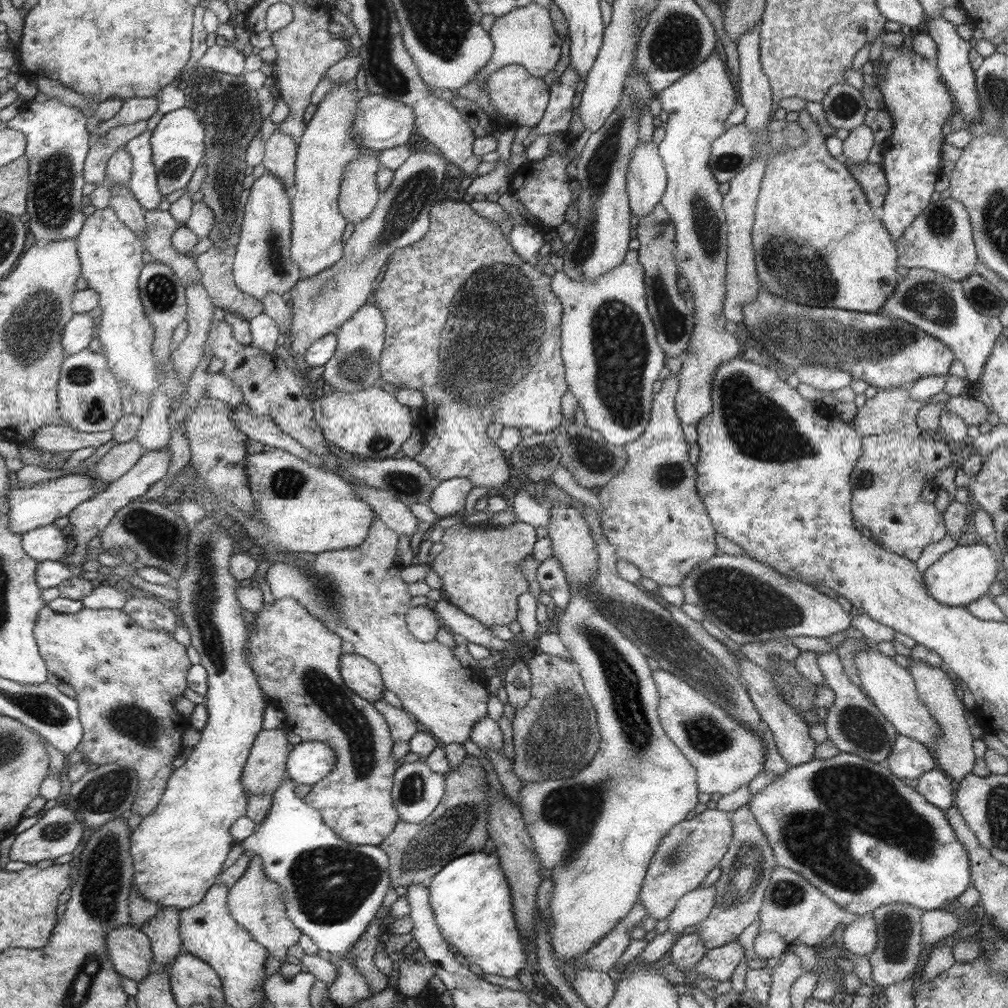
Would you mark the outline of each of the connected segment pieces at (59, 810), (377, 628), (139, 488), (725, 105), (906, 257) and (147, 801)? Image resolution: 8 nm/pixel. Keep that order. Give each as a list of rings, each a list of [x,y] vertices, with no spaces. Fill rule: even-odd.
[[[65,802],[62,805],[55,805],[35,825],[15,836],[9,858],[38,866],[42,865],[44,860],[55,861],[66,854],[73,854],[75,848],[83,840],[86,827],[84,822],[79,819],[78,814],[65,806]]]
[[[375,519],[369,526],[368,536],[365,541],[355,548],[325,551],[322,556],[315,556],[307,562],[309,572],[299,570],[297,566],[276,563],[271,565],[265,576],[265,583],[274,600],[291,598],[300,603],[313,618],[320,619],[325,627],[333,634],[339,635],[344,644],[350,645],[350,650],[363,655],[375,663],[380,670],[384,686],[401,702],[402,709],[408,713],[421,729],[433,735],[439,744],[461,744],[470,738],[471,730],[480,718],[487,714],[487,698],[481,696],[479,684],[473,682],[475,671],[463,668],[447,646],[441,646],[435,641],[419,642],[409,634],[406,625],[406,614],[410,609],[411,595],[407,591],[407,583],[399,576],[399,566],[393,562],[397,550],[397,538],[393,530]]]
[[[169,449],[158,451],[148,451],[141,460],[131,469],[128,470],[119,480],[115,479],[107,489],[91,497],[89,501],[79,504],[75,510],[68,516],[68,523],[72,525],[71,539],[74,539],[79,550],[87,550],[87,544],[95,537],[101,538],[101,535],[107,531],[107,527],[111,525],[111,521],[115,519],[119,510],[131,504],[136,500],[145,499],[145,495],[149,492],[149,488],[159,482],[161,478],[168,476],[169,467],[173,453]]]
[[[718,46],[705,62],[657,94],[657,99],[661,100],[661,123],[664,125],[664,137],[658,143],[658,153],[667,172],[667,188],[659,202],[675,227],[674,259],[678,272],[687,280],[685,291],[692,292],[689,306],[694,329],[686,350],[679,356],[682,365],[675,402],[681,424],[691,425],[697,425],[703,416],[712,412],[711,382],[717,366],[740,356],[742,350],[737,338],[723,328],[726,320],[723,301],[727,228],[721,210],[721,194],[717,192],[719,184],[707,168],[709,147],[725,132],[725,120],[735,106],[735,90],[731,86],[727,66],[717,56],[721,52]]]
[[[951,197],[935,198],[895,240],[895,247],[897,254],[900,254],[898,263],[903,268],[932,270],[954,281],[975,273],[977,260],[969,216],[963,205]]]
[[[46,606],[40,610],[35,627],[35,638],[48,669],[69,684],[80,702],[81,718],[84,722],[84,740],[77,747],[84,759],[98,766],[121,764],[136,770],[139,790],[131,812],[142,817],[151,816],[164,800],[169,779],[176,772],[173,760],[179,758],[184,748],[183,736],[189,720],[175,709],[175,698],[183,696],[190,688],[188,676],[191,660],[183,644],[174,640],[165,631],[143,628],[123,610],[103,608],[93,610],[85,607],[78,613],[58,613]]]

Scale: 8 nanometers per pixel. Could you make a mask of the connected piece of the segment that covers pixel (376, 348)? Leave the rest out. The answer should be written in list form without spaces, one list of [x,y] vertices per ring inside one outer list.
[[[363,305],[348,320],[335,330],[338,344],[334,356],[323,365],[320,376],[339,392],[359,392],[375,384],[379,384],[380,357],[384,348],[386,326],[380,313],[374,305]]]

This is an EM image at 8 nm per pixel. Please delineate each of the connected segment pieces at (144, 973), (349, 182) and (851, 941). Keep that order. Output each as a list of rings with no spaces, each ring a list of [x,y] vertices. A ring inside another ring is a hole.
[[[121,926],[108,936],[113,964],[122,977],[141,984],[152,974],[154,952],[148,934],[135,926]]]
[[[357,155],[351,163],[345,165],[344,176],[342,176],[340,185],[340,194],[338,197],[340,213],[345,222],[351,222],[355,225],[365,220],[376,208],[376,202],[380,198],[379,188],[376,186],[376,171],[380,163],[378,158],[370,155]]]
[[[865,916],[850,922],[842,930],[837,942],[855,956],[871,954],[877,942],[874,920],[871,916]]]

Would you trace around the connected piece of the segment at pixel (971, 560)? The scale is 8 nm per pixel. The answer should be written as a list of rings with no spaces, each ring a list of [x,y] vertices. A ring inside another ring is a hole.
[[[982,542],[978,544],[960,543],[956,548],[944,554],[935,565],[923,573],[924,583],[928,586],[930,595],[940,603],[947,606],[966,606],[977,600],[980,596],[987,595],[989,586],[995,582],[997,574],[997,556]]]

